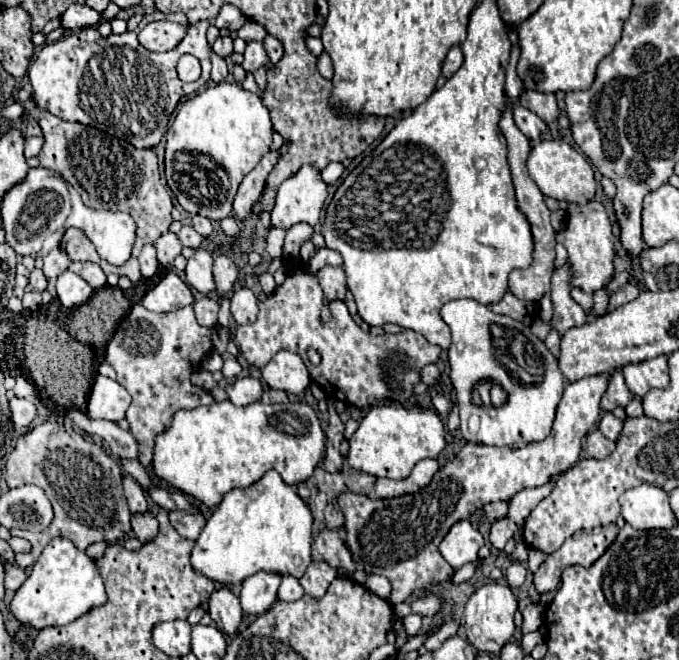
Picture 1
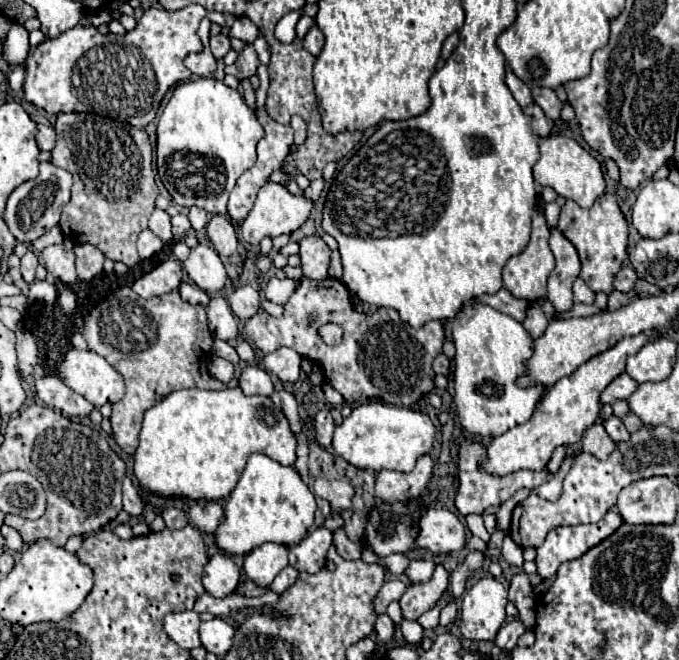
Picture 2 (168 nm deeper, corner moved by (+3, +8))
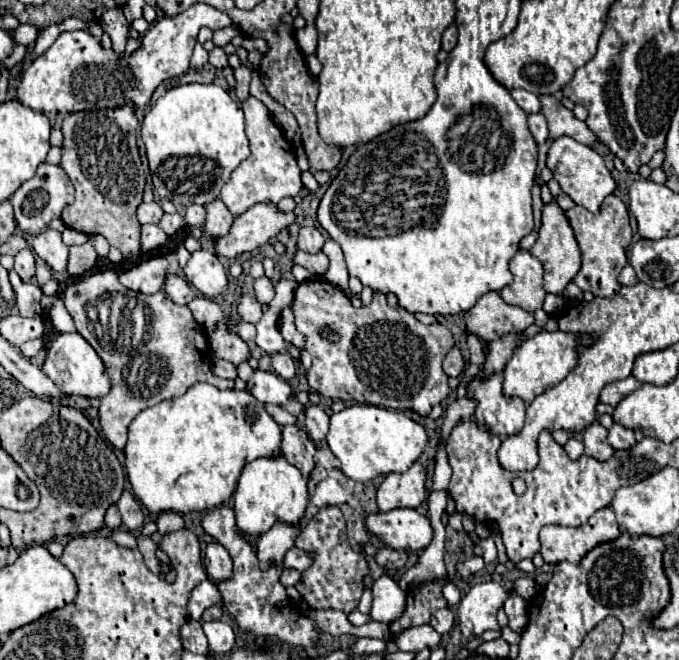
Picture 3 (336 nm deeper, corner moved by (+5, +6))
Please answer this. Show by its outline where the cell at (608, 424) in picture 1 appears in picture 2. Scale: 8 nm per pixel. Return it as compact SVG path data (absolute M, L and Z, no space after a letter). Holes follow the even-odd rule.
M617 416L605 418L601 424L603 424L603 428L607 430L607 434L613 438L613 442L623 442L623 440L629 440L629 432L625 430L623 422L621 422Z

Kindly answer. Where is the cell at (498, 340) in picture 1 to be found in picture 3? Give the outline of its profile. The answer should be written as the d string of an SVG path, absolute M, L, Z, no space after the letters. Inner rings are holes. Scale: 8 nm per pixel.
M481 374L477 378L471 380L469 384L469 390L467 390L467 396L471 398L477 398L477 410L475 410L475 420L479 426L485 426L487 430L491 430L493 434L501 436L501 438L507 438L507 436L513 436L513 434L519 434L523 424L525 424L525 402L521 398L505 398L503 392L501 392L501 382L503 382L503 374L493 374L491 378L483 378Z

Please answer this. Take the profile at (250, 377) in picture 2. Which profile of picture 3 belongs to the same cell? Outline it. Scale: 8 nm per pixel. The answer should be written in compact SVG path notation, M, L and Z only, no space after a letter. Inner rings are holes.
M255 370L253 378L247 382L247 386L249 386L251 394L263 404L271 402L271 404L285 406L287 400L291 398L291 386L273 372Z

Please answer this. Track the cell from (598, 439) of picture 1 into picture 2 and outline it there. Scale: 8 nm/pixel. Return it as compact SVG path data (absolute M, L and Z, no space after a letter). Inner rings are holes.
M595 422L591 428L585 430L581 438L581 448L583 452L589 452L597 456L599 460L607 460L607 456L615 450L615 442L609 438L601 422Z

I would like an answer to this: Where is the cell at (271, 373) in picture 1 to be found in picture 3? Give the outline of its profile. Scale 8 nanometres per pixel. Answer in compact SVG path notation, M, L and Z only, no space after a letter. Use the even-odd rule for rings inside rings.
M279 352L271 356L271 370L281 378L291 380L295 376L295 362L287 352Z

